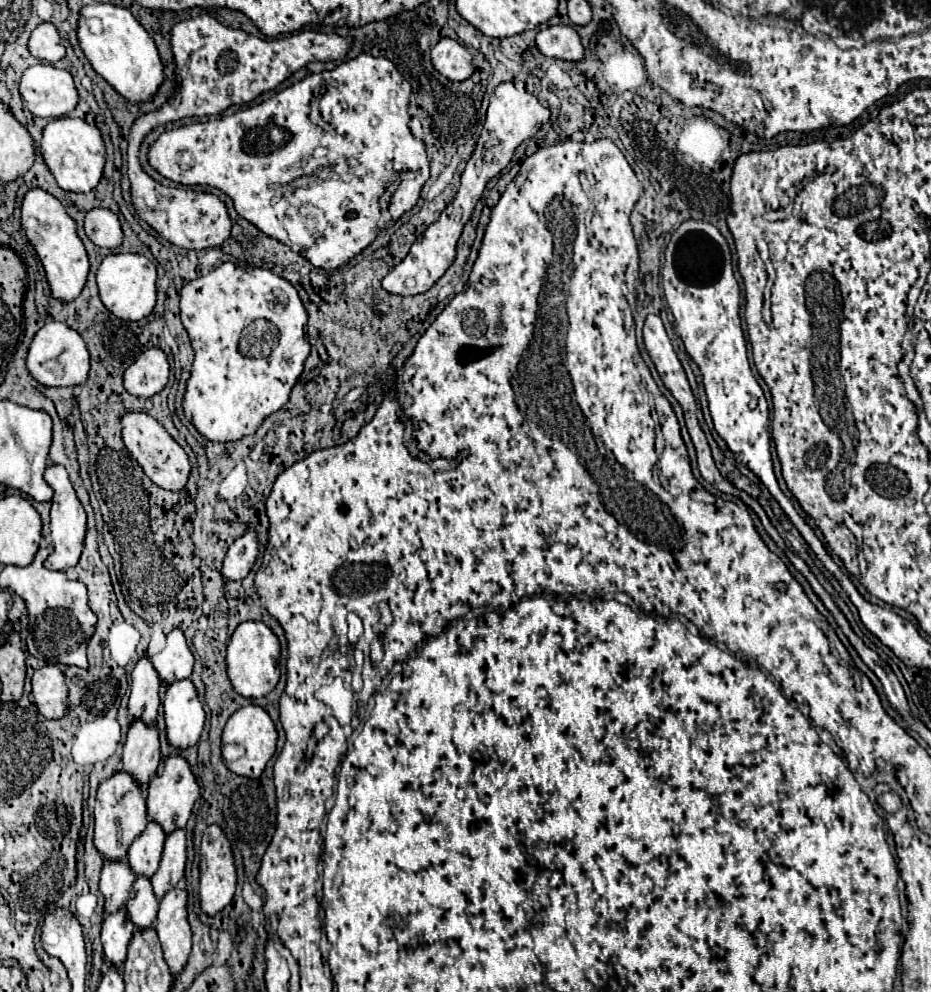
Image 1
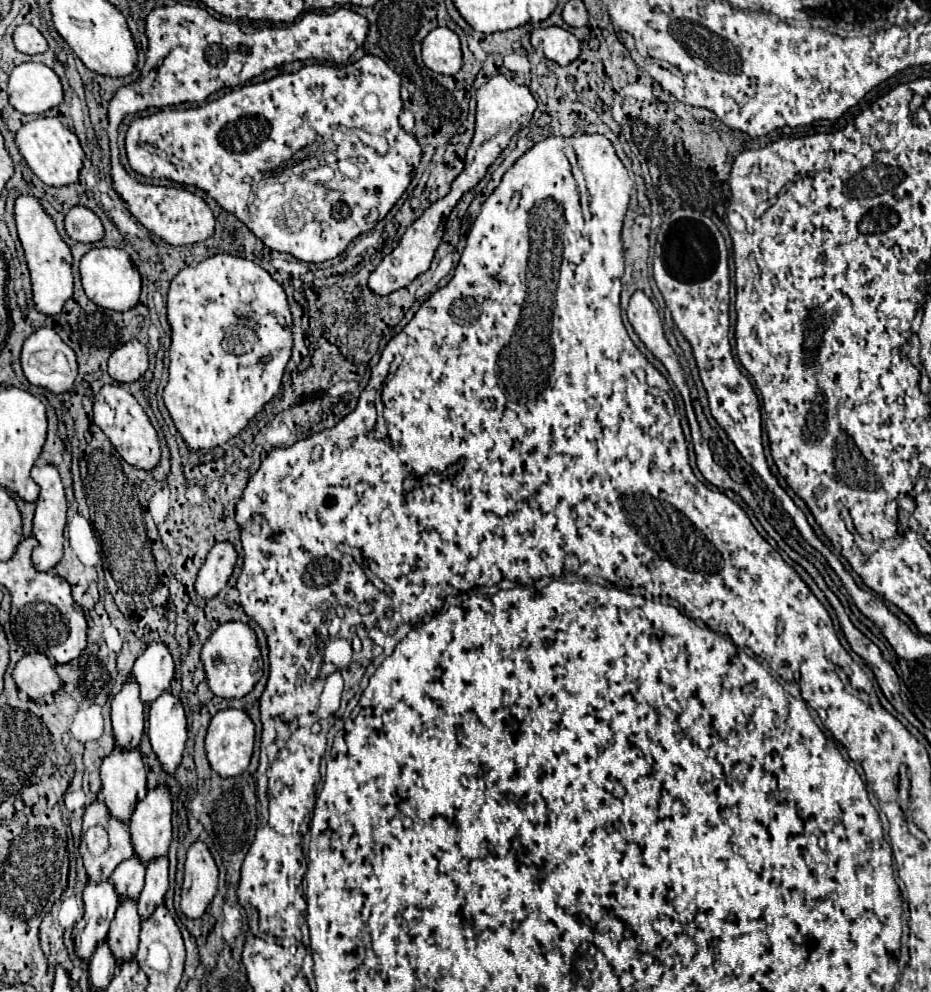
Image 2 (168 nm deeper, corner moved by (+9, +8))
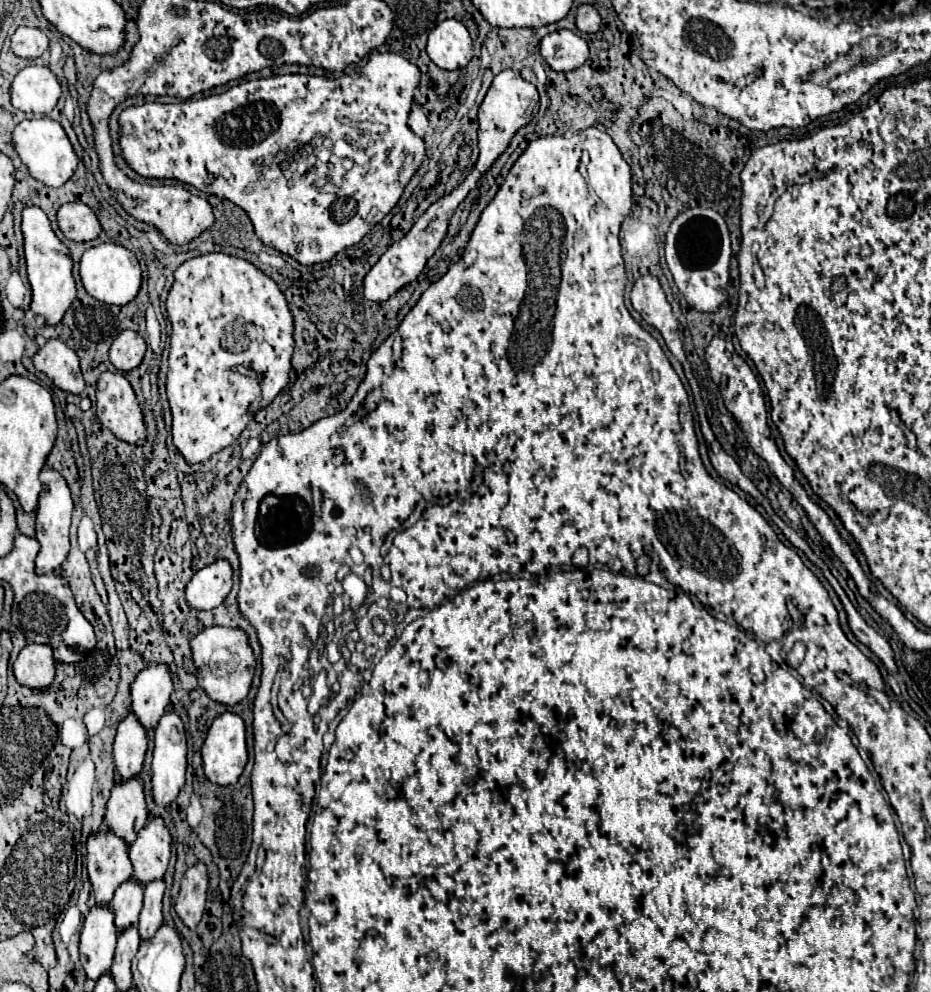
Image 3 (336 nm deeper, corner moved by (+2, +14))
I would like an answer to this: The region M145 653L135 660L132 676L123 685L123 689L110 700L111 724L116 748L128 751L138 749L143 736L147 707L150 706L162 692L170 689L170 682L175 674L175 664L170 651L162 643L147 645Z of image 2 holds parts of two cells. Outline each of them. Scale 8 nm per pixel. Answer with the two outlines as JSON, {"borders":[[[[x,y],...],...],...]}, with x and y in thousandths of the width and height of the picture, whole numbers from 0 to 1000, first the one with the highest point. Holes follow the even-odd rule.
{"borders":[[[[163,648],[157,653],[156,658],[145,665],[141,683],[148,690],[151,708],[159,713],[173,702],[174,698],[183,695],[182,690],[188,679],[189,672],[187,664],[184,662],[185,659],[175,648]]],[[[139,683],[118,708],[122,752],[133,757],[148,755],[158,717],[157,711],[151,708],[148,690]]]]}

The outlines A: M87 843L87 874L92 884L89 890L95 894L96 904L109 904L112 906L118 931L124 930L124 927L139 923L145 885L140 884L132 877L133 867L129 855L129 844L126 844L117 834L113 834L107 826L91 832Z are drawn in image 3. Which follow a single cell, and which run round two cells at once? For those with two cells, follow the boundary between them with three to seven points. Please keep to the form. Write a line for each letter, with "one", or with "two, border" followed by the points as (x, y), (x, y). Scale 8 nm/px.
A: two, border (131, 877), (127, 877), (115, 888), (110, 900), (111, 904)

